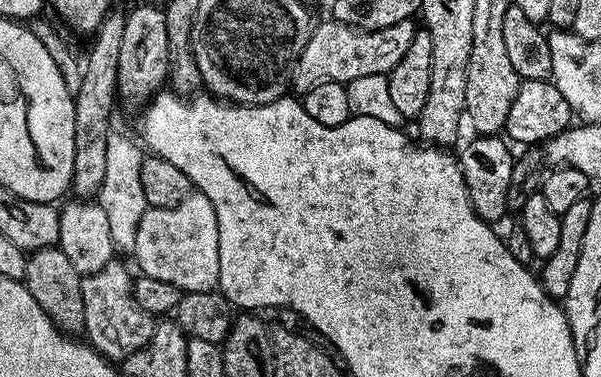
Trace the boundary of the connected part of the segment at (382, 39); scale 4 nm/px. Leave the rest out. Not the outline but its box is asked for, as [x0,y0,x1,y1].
[293,18,416,94]

